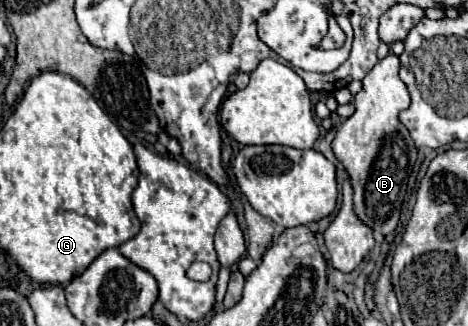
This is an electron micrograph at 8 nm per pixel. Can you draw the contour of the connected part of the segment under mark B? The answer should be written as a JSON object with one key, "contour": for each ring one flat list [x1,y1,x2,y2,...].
{"contour":[[392,53,376,63,376,67,362,81,364,89,354,95,354,107,356,107,354,115,340,125,332,141,332,151,336,159,344,165,346,175,350,177,350,183,354,189,354,213,366,227,370,227,378,235,378,243,396,231,402,201,406,195,408,177,412,173,412,167,416,163,416,153,418,153,408,129,398,121,398,113,410,105,410,93,402,83,402,79,398,77,398,69,400,69,400,61]]}

